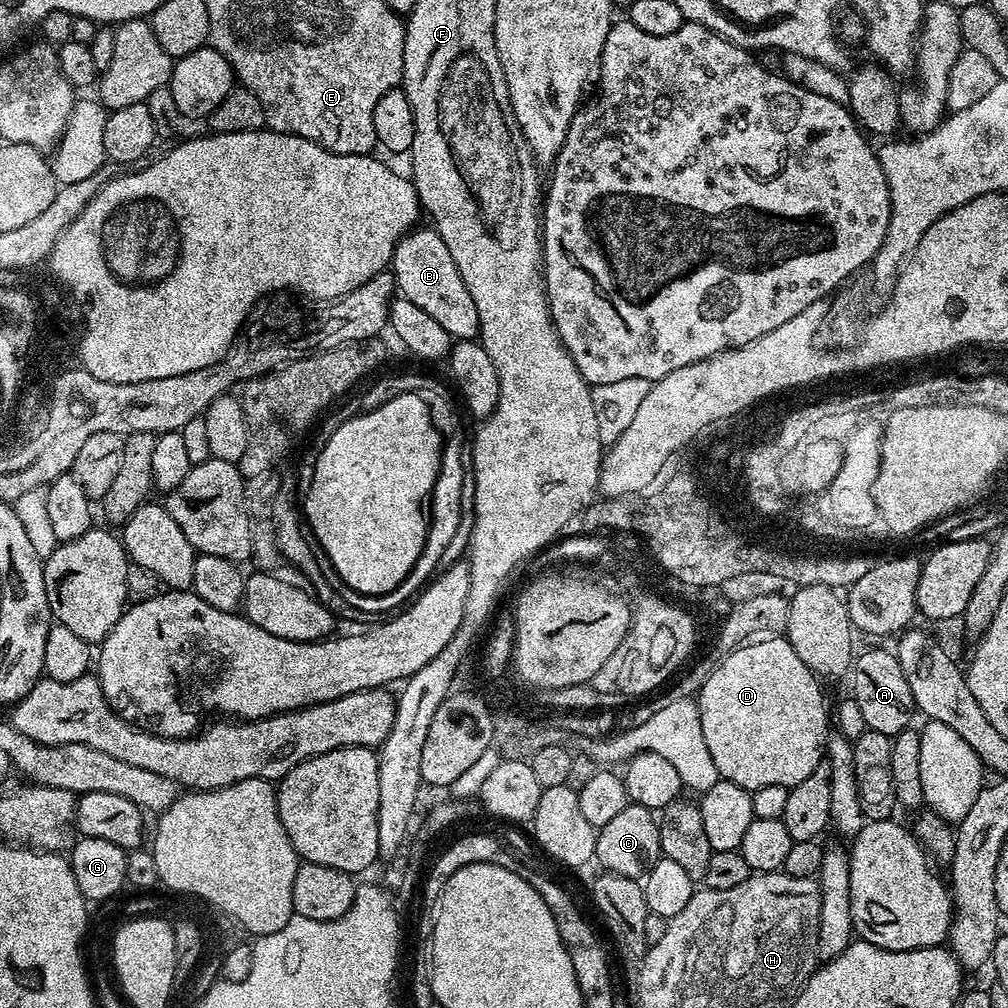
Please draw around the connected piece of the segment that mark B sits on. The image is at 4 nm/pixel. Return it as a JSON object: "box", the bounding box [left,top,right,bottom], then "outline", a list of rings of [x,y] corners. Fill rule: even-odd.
{"box":[390,226,480,341],"outline":[[[417,226],[405,232],[392,252],[390,271],[399,295],[414,302],[418,310],[426,310],[426,314],[430,314],[442,330],[452,335],[453,341],[476,340],[480,334],[480,323],[474,298],[470,298],[466,282],[462,282],[462,274],[458,274],[458,266],[454,266],[454,258],[450,258],[446,242],[442,242],[435,227],[427,227]]]}

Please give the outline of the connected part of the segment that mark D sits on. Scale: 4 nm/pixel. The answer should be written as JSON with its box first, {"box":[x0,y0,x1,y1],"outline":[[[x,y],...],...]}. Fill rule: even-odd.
{"box":[698,638,830,792],"outline":[[[786,638],[735,648],[721,660],[724,661],[709,671],[698,689],[702,735],[706,737],[714,766],[718,766],[720,779],[734,782],[747,792],[762,786],[790,789],[802,782],[802,778],[807,778],[826,756],[830,708],[824,705],[821,681],[808,669],[806,662],[794,654],[794,646],[790,646]]]}

